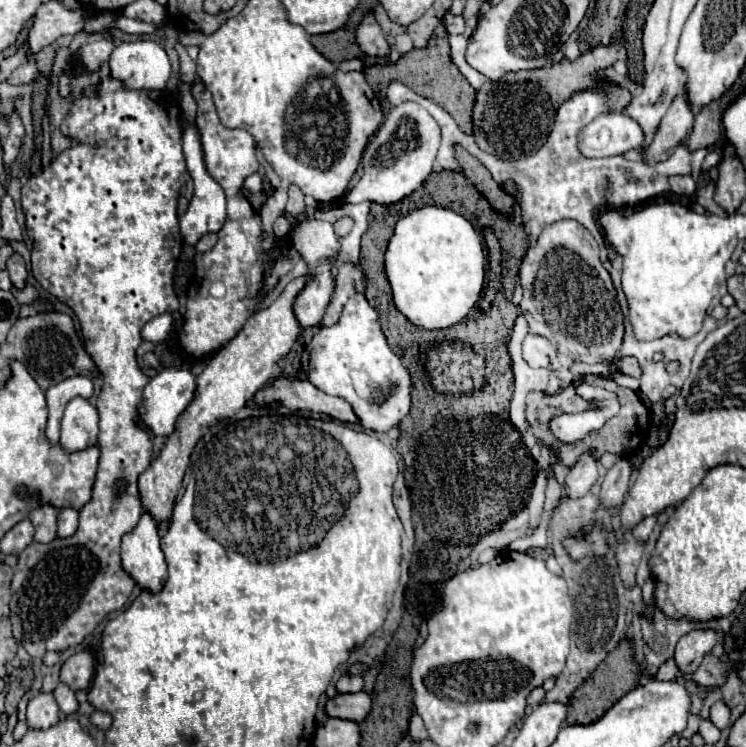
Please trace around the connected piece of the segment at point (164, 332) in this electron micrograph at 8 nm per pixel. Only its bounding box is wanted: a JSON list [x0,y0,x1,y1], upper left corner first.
[142,312,172,344]

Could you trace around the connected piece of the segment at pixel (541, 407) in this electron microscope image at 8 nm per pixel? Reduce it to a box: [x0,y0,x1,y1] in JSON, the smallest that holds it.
[526,384,589,448]

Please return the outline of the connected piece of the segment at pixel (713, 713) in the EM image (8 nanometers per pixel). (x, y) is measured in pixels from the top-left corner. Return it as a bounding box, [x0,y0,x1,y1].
[710,702,730,730]

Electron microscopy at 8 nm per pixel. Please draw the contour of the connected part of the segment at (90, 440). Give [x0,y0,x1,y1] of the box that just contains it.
[60,398,98,452]

